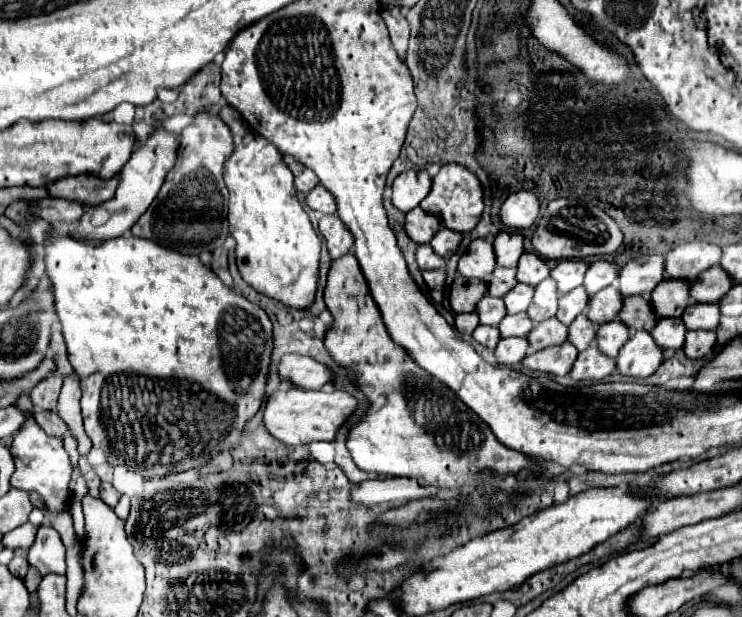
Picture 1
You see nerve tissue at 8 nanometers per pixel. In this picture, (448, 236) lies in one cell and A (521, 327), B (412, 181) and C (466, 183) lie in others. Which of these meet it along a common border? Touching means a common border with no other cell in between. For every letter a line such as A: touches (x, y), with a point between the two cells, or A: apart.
A: apart
B: apart
C: touches (451, 229)

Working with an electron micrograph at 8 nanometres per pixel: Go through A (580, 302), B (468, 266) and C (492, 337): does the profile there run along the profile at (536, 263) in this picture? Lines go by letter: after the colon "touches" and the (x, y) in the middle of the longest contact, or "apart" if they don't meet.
A: apart
B: apart
C: apart

